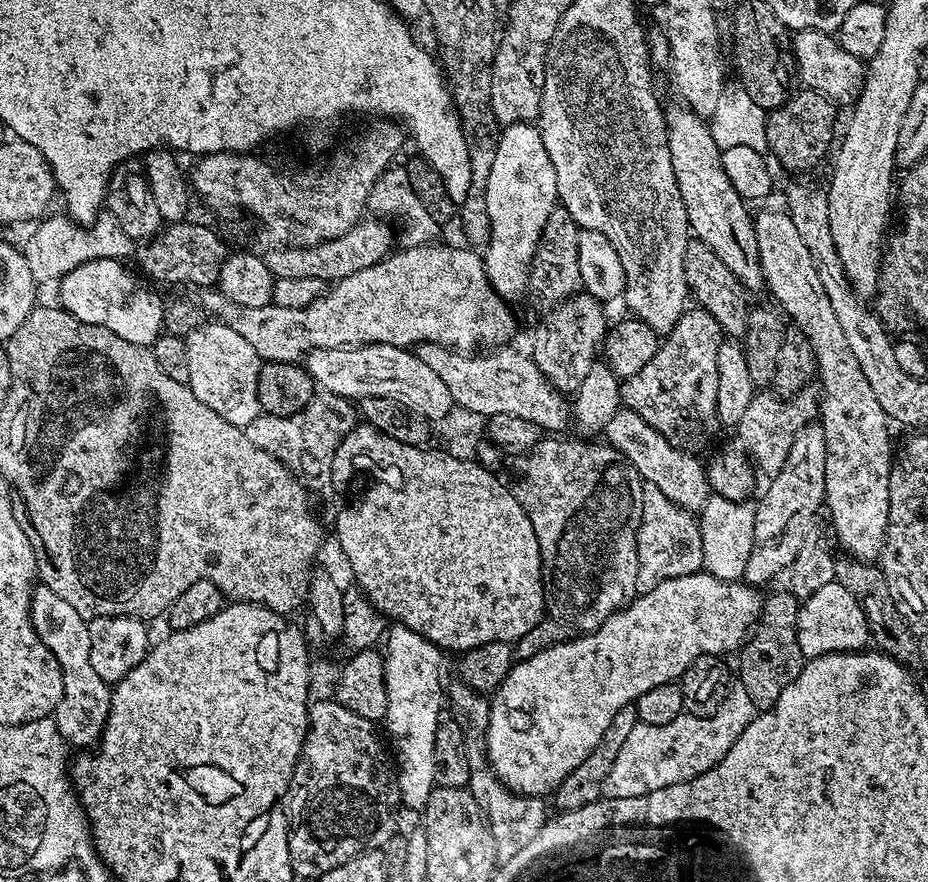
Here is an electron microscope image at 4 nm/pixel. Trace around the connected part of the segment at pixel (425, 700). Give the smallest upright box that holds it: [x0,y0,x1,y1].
[382,622,446,812]

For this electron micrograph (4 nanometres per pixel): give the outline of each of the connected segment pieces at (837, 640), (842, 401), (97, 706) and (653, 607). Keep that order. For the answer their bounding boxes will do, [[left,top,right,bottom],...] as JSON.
[[796,582,869,657],[754,210,894,561],[30,587,113,750],[487,570,762,797]]

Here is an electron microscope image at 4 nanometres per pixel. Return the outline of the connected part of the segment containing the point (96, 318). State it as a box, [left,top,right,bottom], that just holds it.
[59,259,164,347]

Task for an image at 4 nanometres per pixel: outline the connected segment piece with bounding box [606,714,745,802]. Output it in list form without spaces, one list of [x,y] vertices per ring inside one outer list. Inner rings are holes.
[[[685,714],[674,722],[666,722],[666,726],[650,726],[637,722],[634,730],[630,730],[630,738],[626,738],[622,750],[618,750],[614,766],[610,766],[607,795],[633,802],[642,794],[650,794],[666,786],[683,784],[713,768],[728,753],[730,746],[734,746],[745,725],[743,719],[720,719],[719,715]]]

